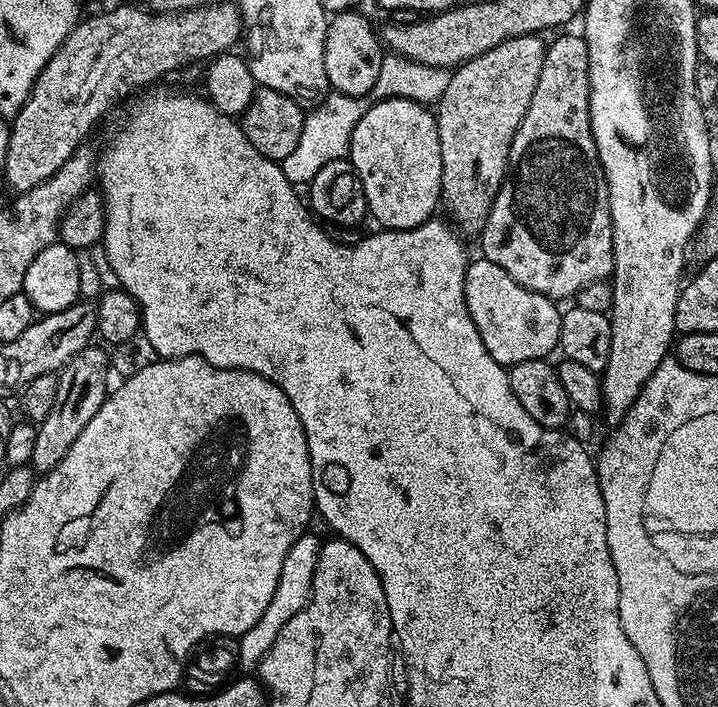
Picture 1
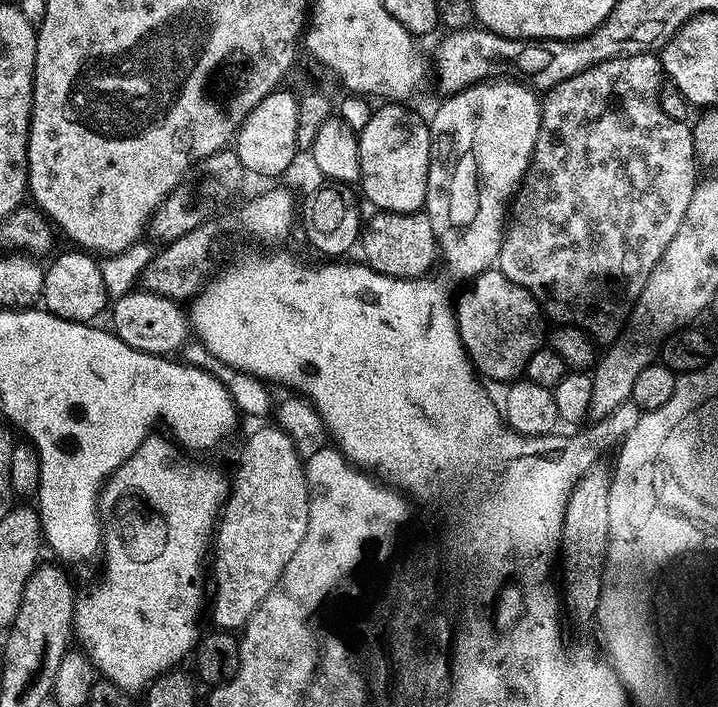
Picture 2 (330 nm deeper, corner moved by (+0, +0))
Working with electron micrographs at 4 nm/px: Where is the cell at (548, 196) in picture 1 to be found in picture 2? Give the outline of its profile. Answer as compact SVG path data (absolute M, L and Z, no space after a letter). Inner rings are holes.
M643 52L598 62L598 66L590 66L590 70L582 70L582 74L574 74L574 78L566 78L566 82L558 82L558 86L547 89L540 109L540 129L536 149L532 151L528 171L525 172L510 205L510 215L507 217L504 229L504 241L500 247L498 271L506 274L510 282L521 284L539 304L541 313L547 319L549 316L556 324L575 324L604 346L611 344L624 331L624 325L628 323L628 315L632 313L633 306L638 302L642 288L646 286L654 266L658 266L662 254L666 254L666 246L670 246L674 234L678 234L678 226L682 226L682 218L686 218L686 206L690 206L690 198L698 183L698 175L696 176L698 165L694 154L692 129L685 121L675 120L662 114L661 83L662 65L659 55Z

